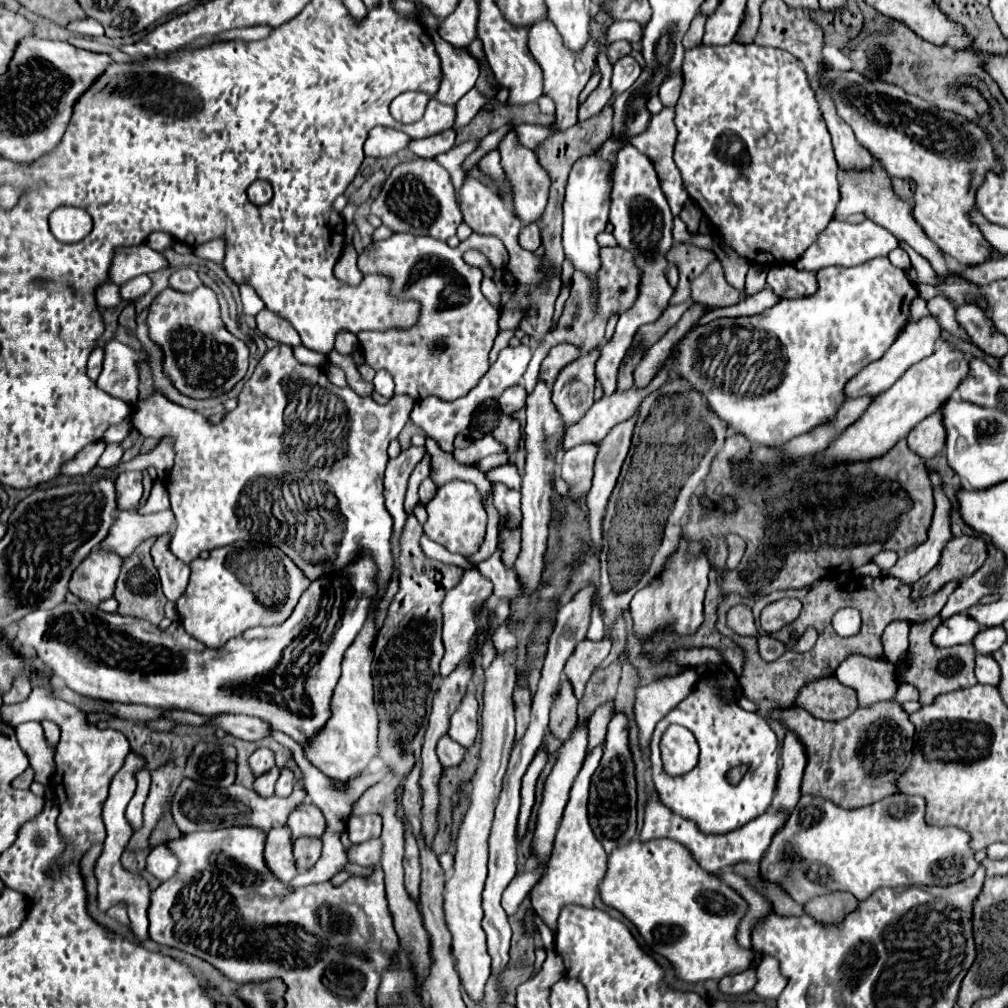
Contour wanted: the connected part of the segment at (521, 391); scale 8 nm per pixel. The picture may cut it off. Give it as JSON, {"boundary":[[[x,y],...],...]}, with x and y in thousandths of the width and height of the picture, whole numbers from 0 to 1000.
{"boundary":[[[518,382],[506,384],[494,394],[494,402],[500,410],[512,410],[516,404],[520,404],[520,398],[522,398],[522,386]]]}

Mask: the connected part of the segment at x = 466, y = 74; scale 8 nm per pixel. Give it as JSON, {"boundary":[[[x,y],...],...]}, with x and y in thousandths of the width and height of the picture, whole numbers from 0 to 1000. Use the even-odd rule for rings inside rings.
{"boundary":[[[425,30],[425,33],[435,51],[435,57],[438,61],[438,82],[433,92],[433,98],[442,104],[452,104],[456,96],[466,90],[476,74],[474,61],[464,49],[448,49],[435,31]]]}

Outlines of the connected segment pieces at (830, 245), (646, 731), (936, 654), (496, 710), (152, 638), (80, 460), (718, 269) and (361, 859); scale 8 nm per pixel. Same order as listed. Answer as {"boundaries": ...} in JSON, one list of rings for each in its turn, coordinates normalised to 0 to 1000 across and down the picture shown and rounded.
{"boundaries":[[[[825,217],[823,223],[813,231],[812,239],[804,247],[800,247],[798,255],[790,261],[790,265],[798,267],[798,269],[812,269],[812,267],[823,265],[823,263],[847,265],[847,263],[853,263],[861,257],[881,253],[889,245],[891,245],[891,237],[885,235],[885,231],[881,231],[879,227],[873,227],[873,223],[869,223],[867,219],[859,217],[851,223],[845,223],[837,217]]],[[[690,666],[679,668],[679,672],[651,674],[649,680],[641,680],[637,689],[631,689],[631,717],[635,721],[635,737],[643,751],[643,737],[651,717],[677,695],[690,680]]],[[[927,612],[925,616],[917,616],[917,618],[907,618],[903,624],[903,652],[901,652],[901,662],[893,668],[889,668],[889,678],[901,678],[905,682],[911,684],[913,688],[913,697],[915,699],[923,699],[927,695],[927,691],[935,689],[935,688],[942,688],[954,682],[964,682],[968,680],[968,672],[966,672],[966,652],[968,646],[964,644],[964,640],[948,640],[948,642],[940,642],[940,644],[931,644],[923,638],[923,632],[929,624],[929,620],[933,618],[933,612]]],[[[514,644],[494,646],[486,662],[480,666],[480,703],[478,703],[478,739],[476,757],[466,775],[466,803],[456,816],[452,828],[452,856],[450,866],[440,880],[440,908],[442,920],[448,926],[448,947],[452,951],[452,963],[458,973],[458,981],[468,993],[480,991],[480,977],[486,969],[486,949],[482,938],[482,926],[476,920],[480,912],[478,884],[484,866],[484,826],[488,822],[488,807],[496,791],[498,773],[504,761],[504,753],[510,741],[510,680],[512,680],[512,654]]],[[[357,553],[339,568],[308,578],[290,610],[280,620],[246,624],[218,644],[206,644],[183,628],[179,616],[173,616],[165,626],[159,626],[155,620],[139,612],[105,608],[85,598],[62,598],[50,606],[30,608],[18,616],[16,634],[20,640],[36,644],[42,658],[79,689],[101,695],[190,705],[196,709],[232,707],[232,703],[236,703],[238,709],[266,715],[270,723],[282,725],[300,739],[327,711],[327,691],[337,672],[337,656],[363,616],[361,612],[367,602],[367,592],[373,586],[371,570],[373,563],[369,557]]],[[[95,438],[91,441],[85,441],[71,457],[67,457],[67,461],[63,461],[63,465],[60,465],[60,471],[85,471],[91,463],[95,463],[95,457],[99,455],[99,451],[103,449],[105,439]]],[[[714,257],[706,259],[702,263],[702,267],[698,267],[698,271],[694,271],[694,275],[690,275],[690,279],[687,279],[685,291],[687,291],[688,299],[706,303],[708,307],[728,303],[734,299],[734,289],[726,287],[726,283],[720,281]]],[[[369,832],[357,838],[349,838],[347,842],[343,842],[345,854],[347,856],[355,856],[359,860],[367,860],[371,856],[377,854],[377,846],[379,846],[379,834],[377,832]]]]}

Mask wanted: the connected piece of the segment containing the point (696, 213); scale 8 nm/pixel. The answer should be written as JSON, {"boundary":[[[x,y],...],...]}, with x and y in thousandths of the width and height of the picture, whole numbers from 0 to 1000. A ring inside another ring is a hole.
{"boundary":[[[683,197],[681,201],[679,201],[679,207],[675,209],[675,217],[683,223],[683,227],[687,229],[687,231],[690,231],[690,227],[692,227],[692,221],[697,214],[697,211],[690,203],[690,199],[687,199],[687,197]]]}

